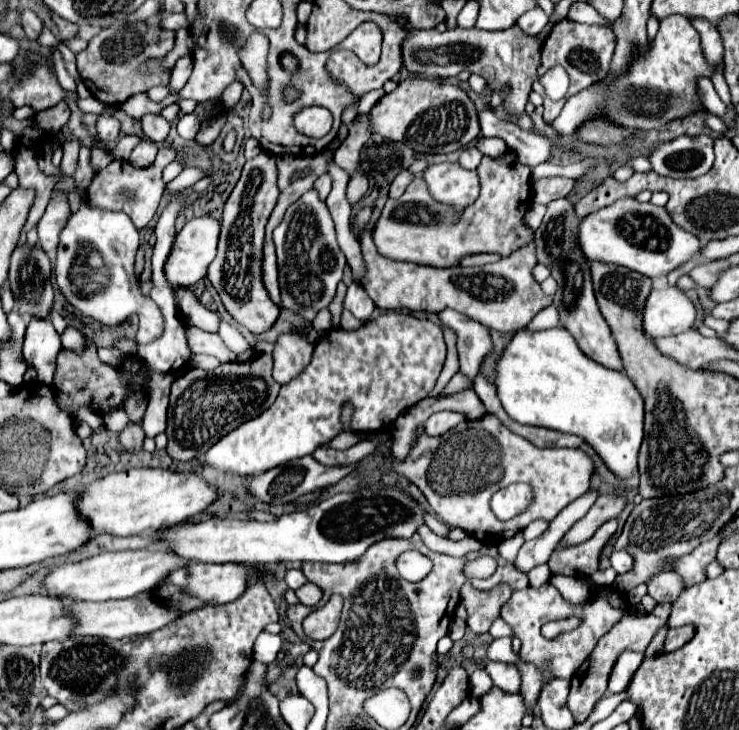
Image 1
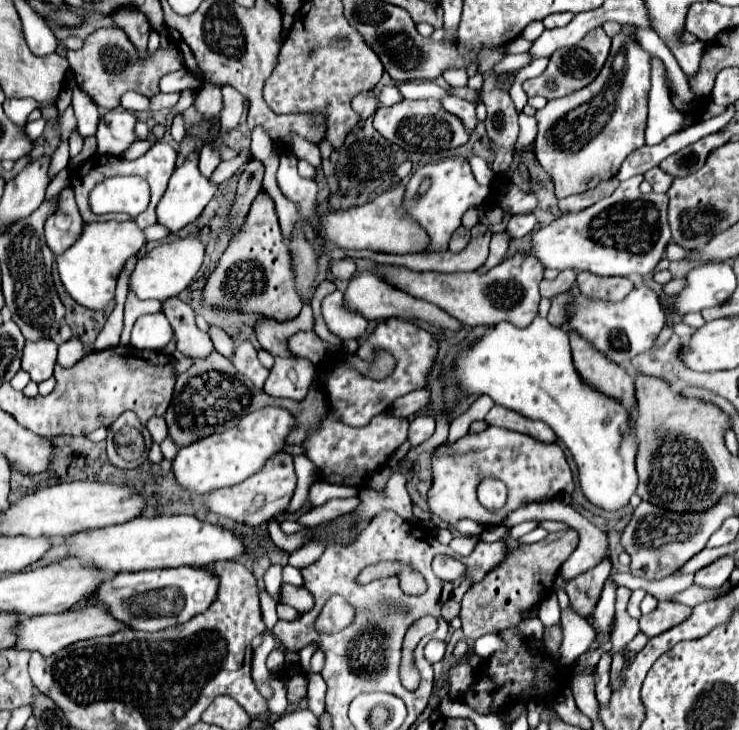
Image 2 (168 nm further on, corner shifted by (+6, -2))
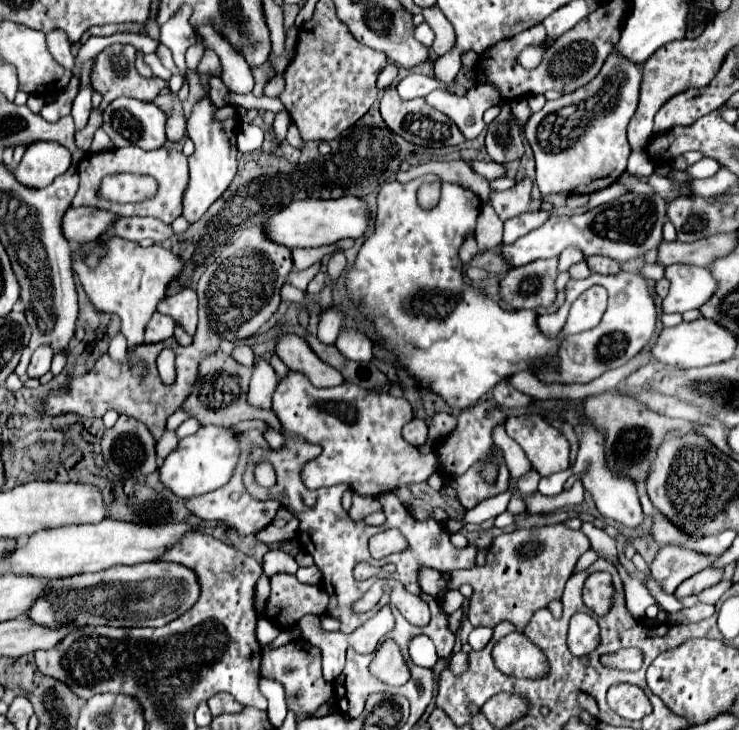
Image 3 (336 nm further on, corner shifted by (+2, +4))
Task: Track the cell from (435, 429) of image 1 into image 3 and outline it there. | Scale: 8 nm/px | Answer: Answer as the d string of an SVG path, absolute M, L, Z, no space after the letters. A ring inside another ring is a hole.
M412 419L404 429L402 429L402 437L406 443L420 447L426 443L428 439L428 423L424 419Z

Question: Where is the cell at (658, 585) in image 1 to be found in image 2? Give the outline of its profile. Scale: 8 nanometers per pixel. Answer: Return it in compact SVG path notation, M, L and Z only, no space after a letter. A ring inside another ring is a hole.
M692 585L692 587L688 587L688 589L680 591L680 593L676 593L676 595L674 595L674 601L694 607L694 605L698 605L698 603L704 603L704 601L714 599L714 595L716 595L716 589L704 589L704 587L700 589L698 585Z

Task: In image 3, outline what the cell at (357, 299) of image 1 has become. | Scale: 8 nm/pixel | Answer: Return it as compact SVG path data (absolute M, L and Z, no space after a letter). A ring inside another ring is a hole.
M344 329L336 339L336 349L350 361L368 363L372 359L372 341L358 329Z

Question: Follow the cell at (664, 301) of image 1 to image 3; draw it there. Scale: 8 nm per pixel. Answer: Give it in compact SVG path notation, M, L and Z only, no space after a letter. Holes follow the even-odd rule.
M620 271L616 275L596 275L592 273L588 279L570 279L566 285L566 301L564 305L552 313L552 315L540 315L536 319L538 329L546 337L558 337L562 333L562 327L568 317L570 305L576 301L576 297L586 291L592 285L602 285L608 289L608 309L602 317L602 321L590 329L576 335L566 335L560 341L556 367L546 367L544 363L536 363L536 375L542 383L588 383L602 373L622 367L628 363L654 335L656 329L656 305L654 299L646 287L646 281L640 275Z

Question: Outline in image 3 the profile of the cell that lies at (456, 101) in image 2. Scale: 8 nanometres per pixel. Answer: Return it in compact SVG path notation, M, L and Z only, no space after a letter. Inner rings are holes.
M412 73L408 77L404 77L400 83L398 83L398 93L402 99L416 99L416 97L424 97L428 95L432 89L436 87L442 87L442 89L450 89L450 85L442 85L438 83L436 79L428 77L428 75L418 75L418 73Z

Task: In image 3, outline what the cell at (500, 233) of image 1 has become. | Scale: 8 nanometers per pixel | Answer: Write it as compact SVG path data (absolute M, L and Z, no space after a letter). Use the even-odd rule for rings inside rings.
M340 197L340 199L300 199L292 201L284 211L278 211L276 215L268 217L262 227L268 239L274 243L280 243L288 249L294 247L320 247L320 245L332 245L340 239L358 239L366 231L366 219L368 219L368 205L358 197Z

